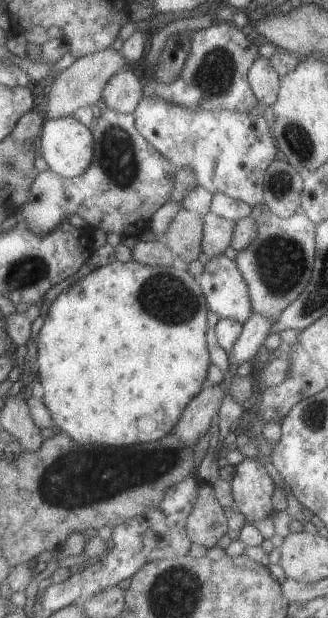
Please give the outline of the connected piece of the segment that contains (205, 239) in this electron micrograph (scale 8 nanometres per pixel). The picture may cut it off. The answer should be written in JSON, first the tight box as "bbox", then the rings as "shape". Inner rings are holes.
{"bbox":[201,211,236,258],"shape":[[[209,211],[202,217],[201,251],[208,258],[223,254],[223,250],[230,245],[232,231],[236,222],[219,217]]]}

